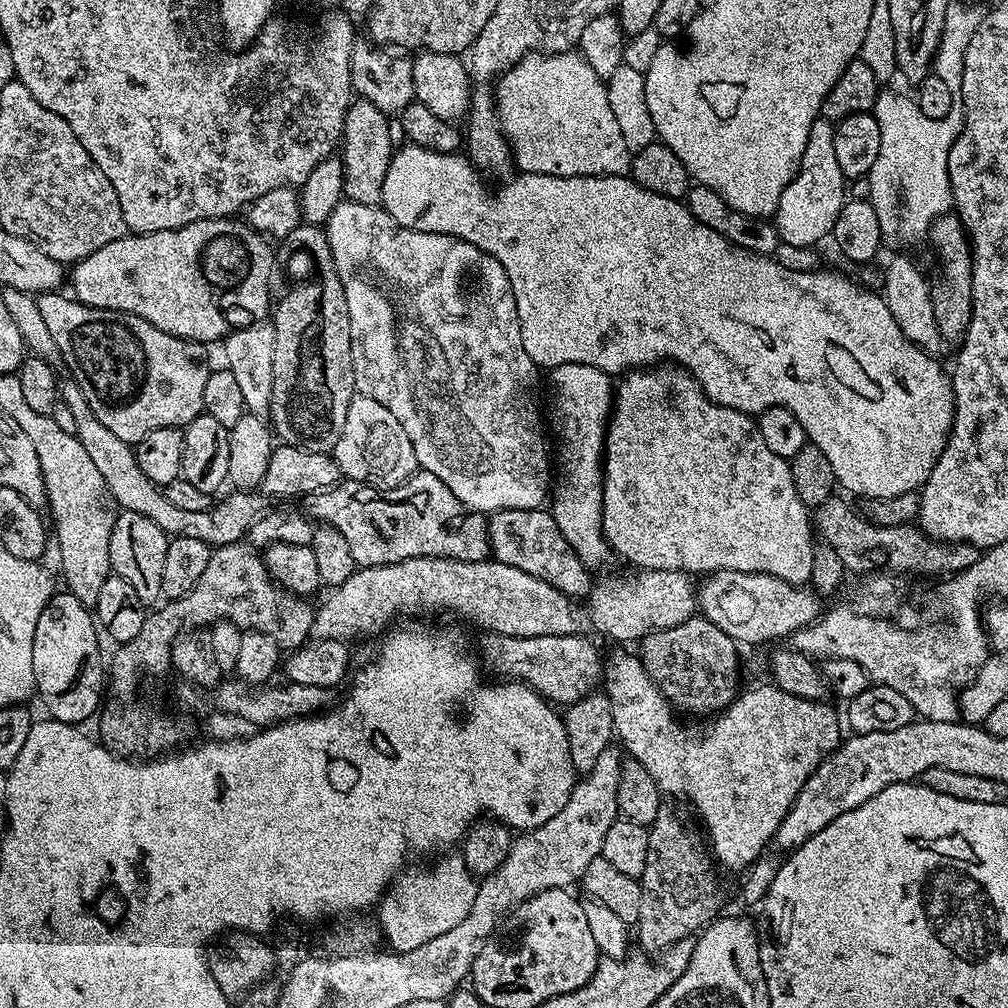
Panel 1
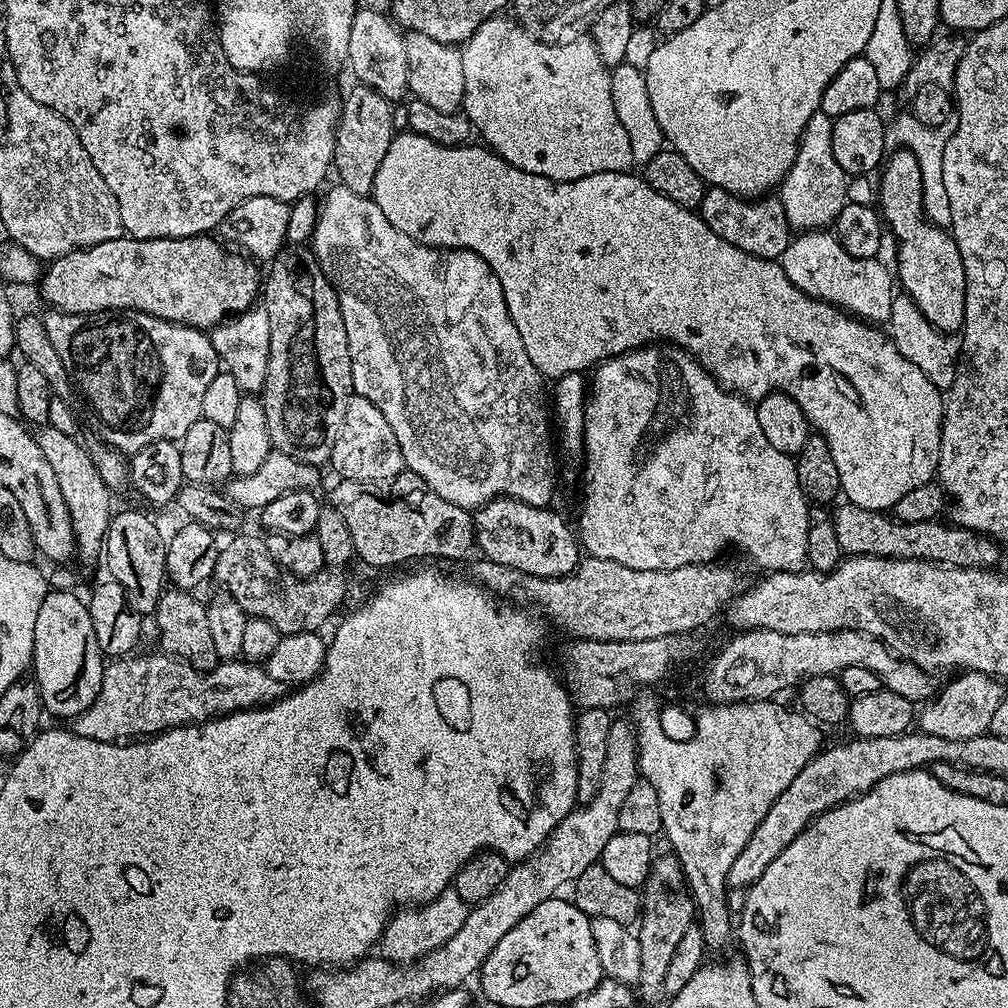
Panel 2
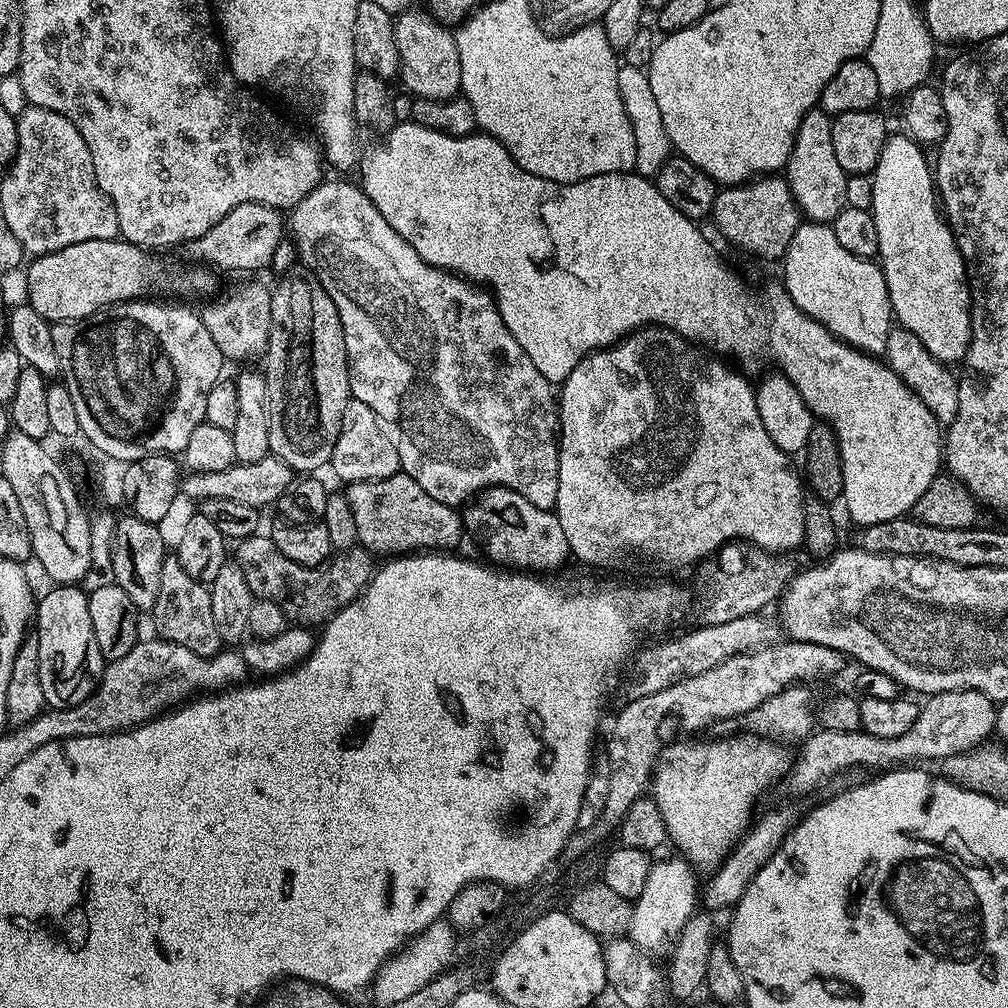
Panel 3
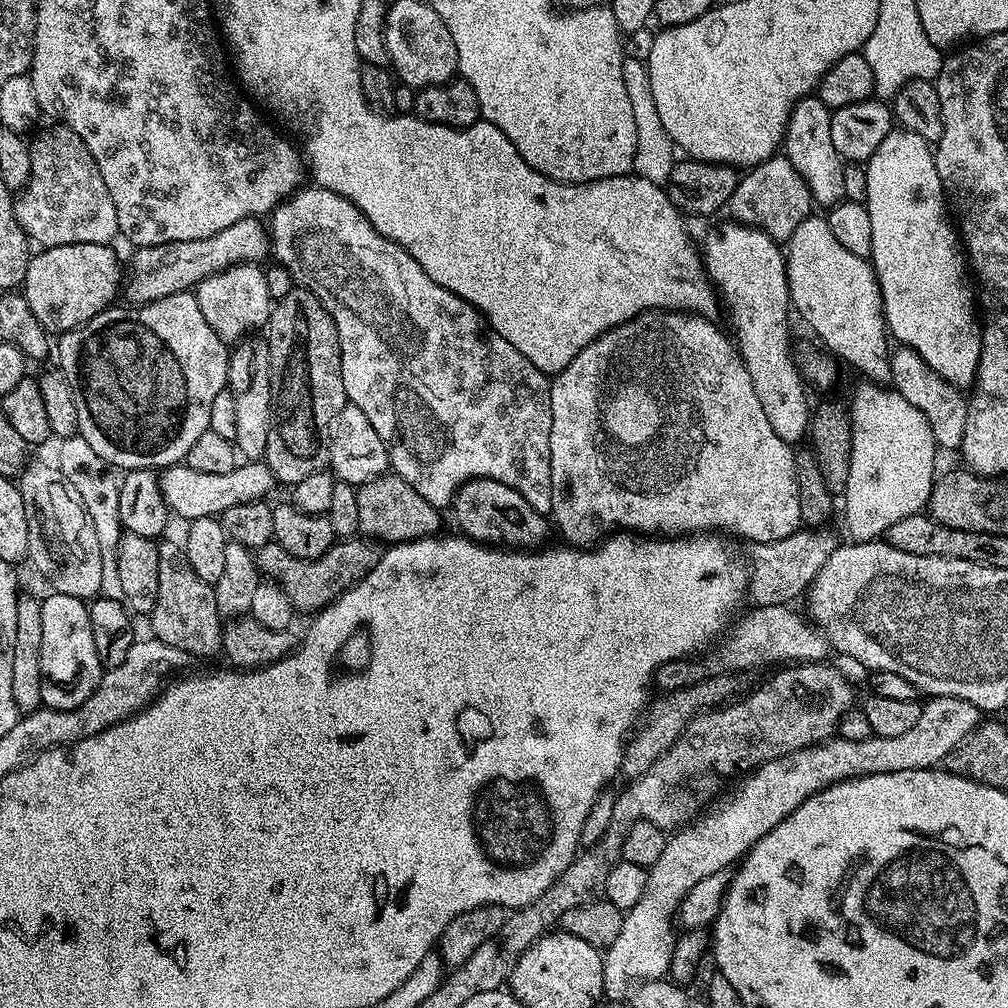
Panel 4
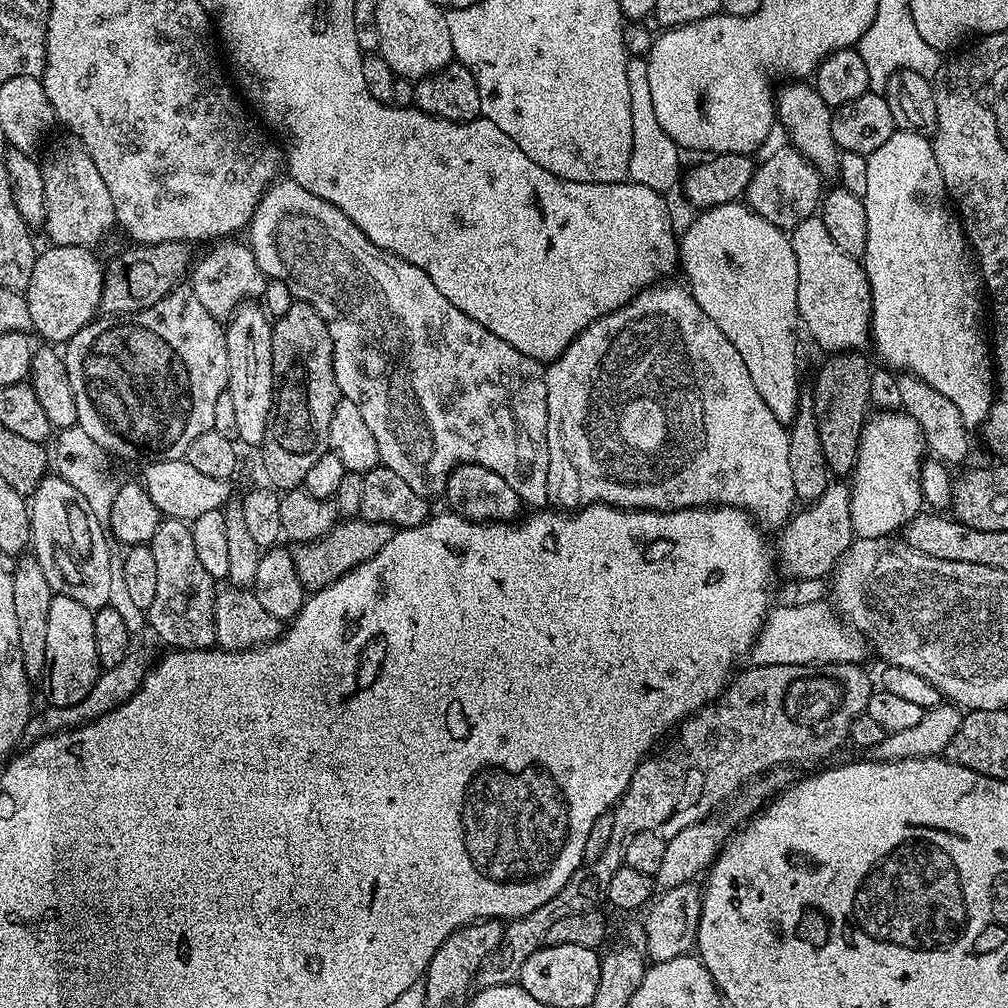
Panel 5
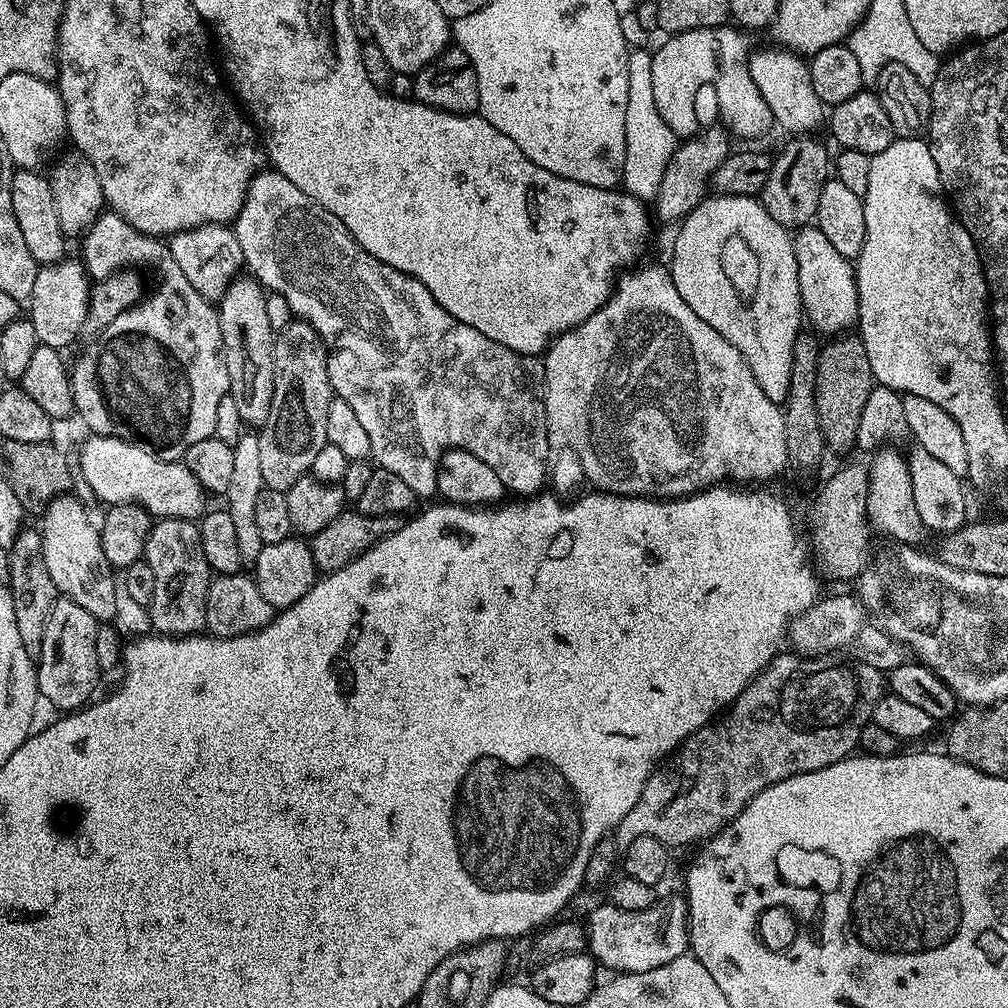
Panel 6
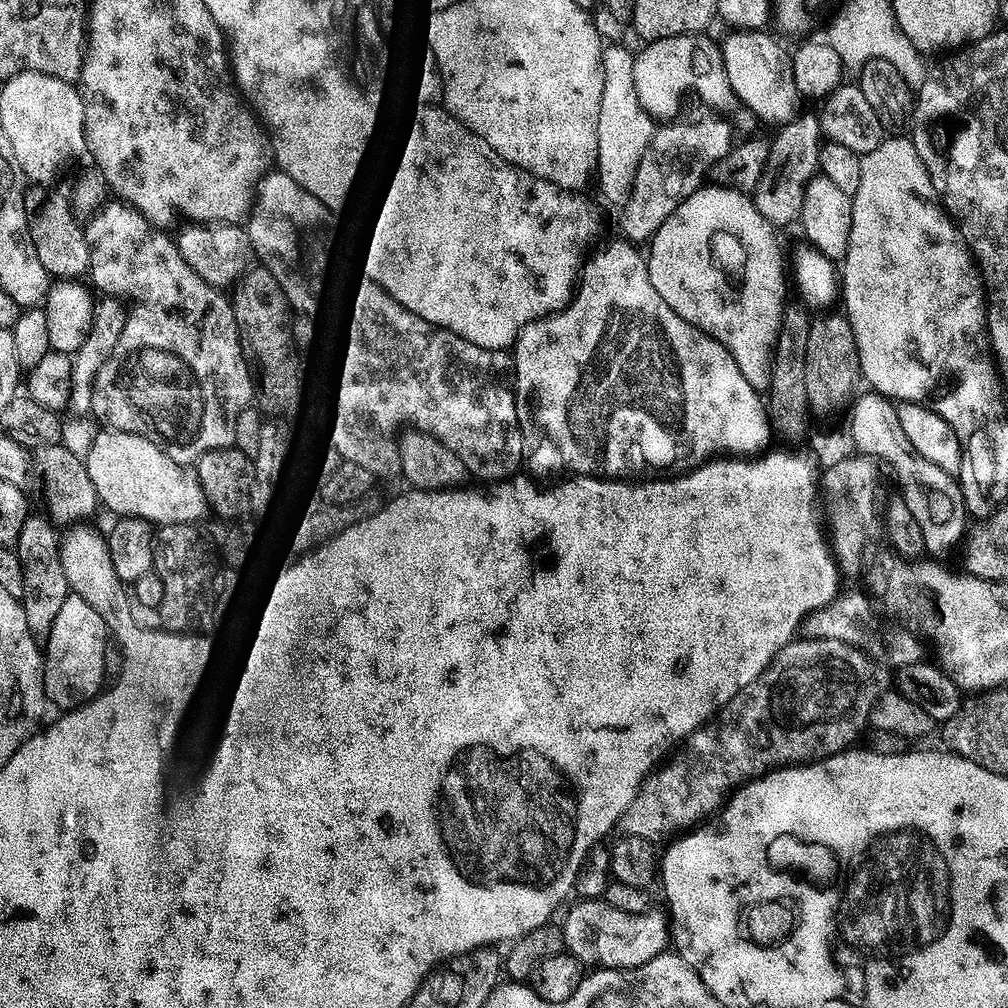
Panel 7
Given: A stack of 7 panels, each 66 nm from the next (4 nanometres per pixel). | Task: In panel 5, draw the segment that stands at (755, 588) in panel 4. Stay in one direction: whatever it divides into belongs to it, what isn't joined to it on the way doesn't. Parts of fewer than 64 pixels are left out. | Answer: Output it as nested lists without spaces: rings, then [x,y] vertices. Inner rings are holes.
[[[832,482],[817,501],[801,507],[783,525],[778,548],[778,568],[796,580],[816,580],[819,576],[827,577],[849,548],[852,546],[854,533],[850,522],[850,500],[852,489],[847,483]]]

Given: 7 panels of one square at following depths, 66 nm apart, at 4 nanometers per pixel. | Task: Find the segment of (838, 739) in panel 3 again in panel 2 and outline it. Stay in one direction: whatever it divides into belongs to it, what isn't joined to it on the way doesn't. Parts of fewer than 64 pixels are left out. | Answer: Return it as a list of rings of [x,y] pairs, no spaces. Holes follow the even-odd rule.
[[[961,671],[957,680],[952,680],[944,689],[935,693],[931,702],[925,703],[918,712],[919,731],[934,734],[938,738],[947,740],[965,740],[982,736],[988,732],[990,718],[998,710],[998,702],[1006,694],[999,679],[987,676],[981,672]]]

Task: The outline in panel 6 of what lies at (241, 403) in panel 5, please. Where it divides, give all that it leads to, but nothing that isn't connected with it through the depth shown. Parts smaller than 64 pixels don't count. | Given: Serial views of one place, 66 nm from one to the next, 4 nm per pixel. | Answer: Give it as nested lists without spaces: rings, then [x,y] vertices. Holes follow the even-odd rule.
[[[256,282],[252,284],[229,284],[218,300],[220,329],[226,359],[233,369],[240,371],[240,389],[234,392],[237,414],[243,423],[253,429],[263,429],[268,423],[272,405],[271,384],[276,380],[274,367],[274,329],[266,311],[265,289]]]

